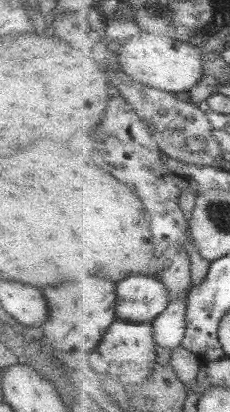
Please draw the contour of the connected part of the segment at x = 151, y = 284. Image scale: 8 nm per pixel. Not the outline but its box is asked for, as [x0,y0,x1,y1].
[117,273,171,322]

